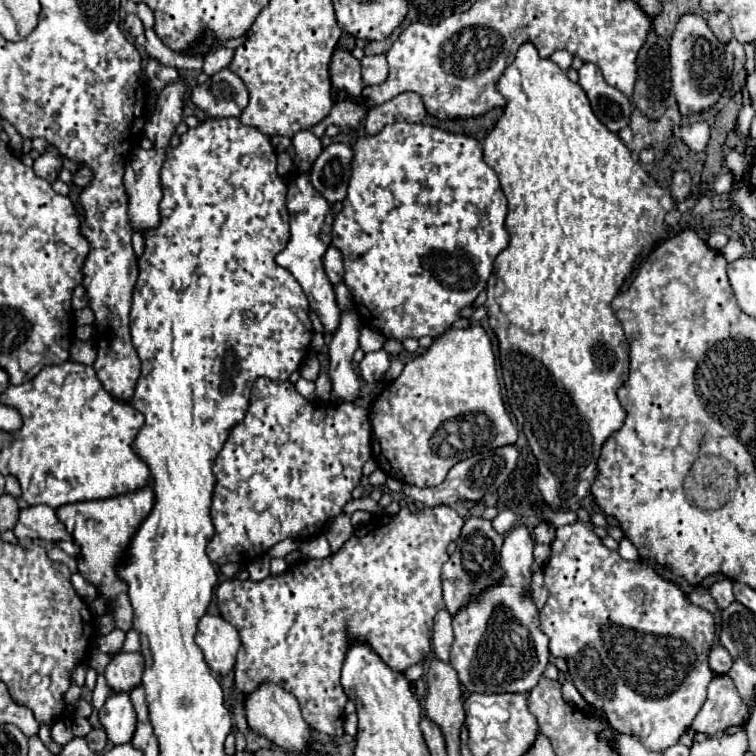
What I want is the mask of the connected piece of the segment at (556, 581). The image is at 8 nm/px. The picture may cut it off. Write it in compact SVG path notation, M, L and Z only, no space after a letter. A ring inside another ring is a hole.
M579 508L577 510L577 522L575 524L567 524L567 526L561 526L555 530L555 540L551 542L551 558L549 562L545 564L543 568L543 574L545 574L545 588L549 590L549 600L547 604L543 606L541 610L541 630L549 636L549 648L551 648L551 654L553 656L559 656L559 658L565 658L567 660L567 666L569 666L569 674L573 678L573 684L575 688L579 690L579 694L593 706L593 708L599 708L601 712L605 712L609 724L621 732L621 734L631 734L635 736L647 750L651 752L661 752L673 744L679 742L681 734L691 726L691 722L695 720L699 708L703 706L703 700L707 698L707 686L713 678L713 672L709 672L709 652L711 652L711 646L713 646L713 640L715 640L715 618L711 612L695 606L689 596L671 580L665 580L663 576L659 576L655 572L653 566L649 566L647 562L643 560L635 560L635 562L629 562L629 560L623 560L619 556L619 552L615 550L609 550L601 538L593 532L593 524L591 524L591 518L589 518L589 512L585 508Z

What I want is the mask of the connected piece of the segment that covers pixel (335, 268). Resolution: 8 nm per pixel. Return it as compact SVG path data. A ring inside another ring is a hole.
M329 246L323 256L325 272L333 284L339 284L343 280L343 256L335 246Z

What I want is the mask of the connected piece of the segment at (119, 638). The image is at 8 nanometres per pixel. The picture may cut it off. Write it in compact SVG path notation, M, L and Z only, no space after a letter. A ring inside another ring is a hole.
M113 630L105 636L99 636L99 650L105 652L105 654L113 654L113 652L119 652L121 646L123 646L123 640L125 640L125 632L123 630Z

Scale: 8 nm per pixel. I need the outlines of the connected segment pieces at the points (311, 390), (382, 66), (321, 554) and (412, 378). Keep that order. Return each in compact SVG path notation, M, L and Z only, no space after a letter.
M299 378L299 380L295 382L295 386L297 386L297 392L299 392L301 396L305 396L307 400L313 400L313 396L315 396L315 382L309 382L309 380L305 380L305 378Z
M385 54L379 56L363 56L361 58L361 74L365 84L381 84L387 80L389 64L385 60Z
M317 536L313 540L301 542L299 550L301 550L303 558L327 558L331 554L331 548L329 548L329 542L325 536Z
M483 326L449 328L441 336L435 336L433 344L423 354L419 354L415 360L407 362L401 376L389 386L387 392L383 392L377 398L377 408L371 410L371 426L373 426L373 458L383 468L383 472L397 478L397 480L401 480L401 482L415 484L415 486L421 486L421 488L423 486L439 486L445 480L449 468L455 466L461 458L469 458L469 456L473 456L477 452L483 452L483 450L515 444L517 442L517 430L515 430L515 426L513 426L513 422L511 422L511 418L505 410L503 398L501 398L501 386L499 386L499 378L497 378L497 370L495 370L495 354L491 350L491 338L485 332L485 328Z

